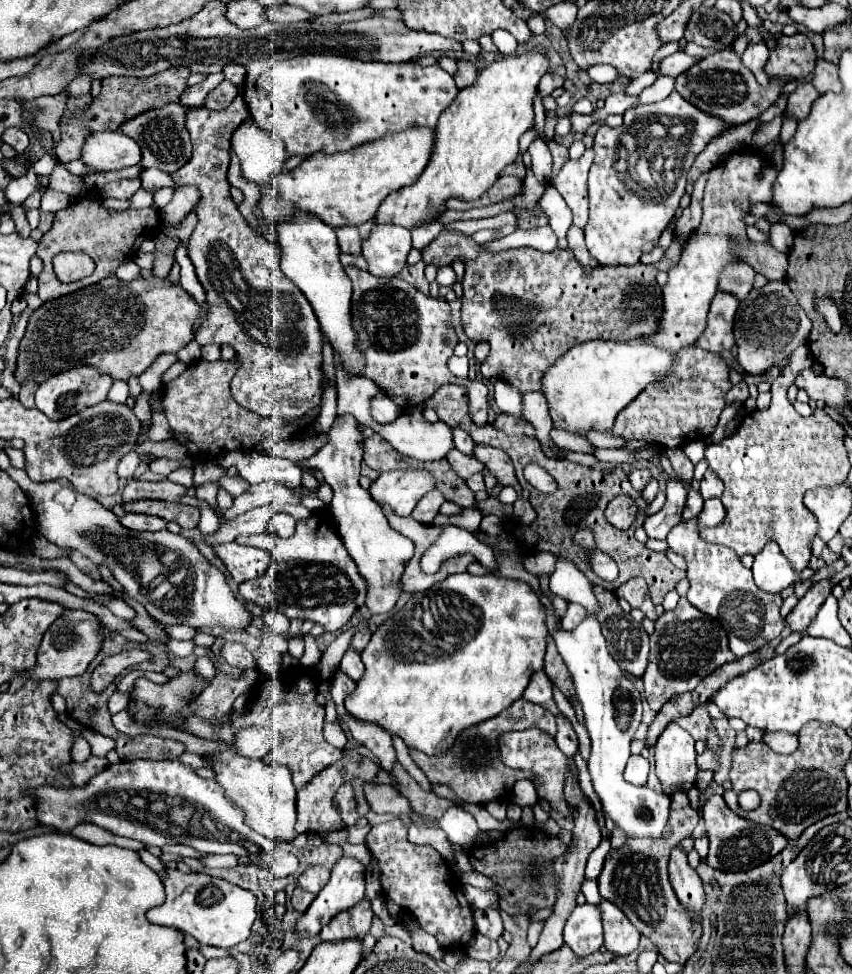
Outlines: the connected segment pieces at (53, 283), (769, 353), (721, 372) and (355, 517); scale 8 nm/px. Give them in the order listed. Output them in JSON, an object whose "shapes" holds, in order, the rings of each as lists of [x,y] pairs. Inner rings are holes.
{"shapes":[[[[83,197],[83,199],[73,201],[71,207],[59,209],[55,213],[55,221],[53,221],[51,231],[43,235],[43,239],[39,241],[39,249],[37,249],[37,255],[45,263],[43,273],[39,275],[39,297],[43,301],[49,301],[49,299],[73,293],[81,287],[87,287],[91,283],[97,283],[99,279],[113,275],[113,271],[125,259],[129,259],[145,239],[153,239],[157,235],[159,223],[161,223],[161,217],[159,217],[159,211],[155,205],[149,211],[121,211],[121,213],[117,211],[115,213],[111,209],[105,209],[95,199]],[[85,247],[99,247],[99,249],[85,249]],[[61,251],[83,251],[83,253],[87,253],[95,261],[93,275],[79,279],[75,283],[61,283],[53,271],[53,257]]],[[[769,281],[765,287],[753,289],[735,313],[733,335],[739,349],[739,367],[749,375],[767,373],[775,363],[787,359],[797,347],[807,343],[811,325],[811,319],[805,315],[785,281]]],[[[697,345],[683,347],[675,355],[675,367],[671,367],[671,375],[659,383],[651,383],[651,387],[645,387],[645,391],[617,415],[611,433],[625,439],[655,443],[659,447],[681,447],[689,441],[707,439],[719,421],[729,389],[729,365],[719,355]]],[[[349,413],[337,415],[331,429],[327,431],[327,437],[329,437],[329,441],[323,445],[323,449],[319,449],[303,465],[321,469],[325,483],[329,483],[335,491],[333,501],[331,501],[333,519],[337,523],[339,535],[343,539],[351,559],[357,563],[359,575],[363,575],[363,579],[367,583],[365,605],[369,607],[371,613],[389,613],[395,607],[399,595],[403,593],[403,583],[399,583],[399,579],[405,571],[405,563],[413,557],[415,547],[407,537],[403,537],[389,525],[381,507],[375,505],[371,495],[359,485],[359,469],[361,469],[361,461],[363,461],[361,443],[365,439],[361,435],[359,421]]]]}

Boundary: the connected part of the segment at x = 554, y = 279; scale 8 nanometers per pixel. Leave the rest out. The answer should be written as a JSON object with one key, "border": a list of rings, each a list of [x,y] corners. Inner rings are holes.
{"border":[[[443,229],[437,239],[423,249],[423,261],[433,265],[451,265],[455,259],[465,263],[465,281],[463,281],[463,307],[461,323],[463,331],[471,341],[491,343],[489,357],[481,363],[481,373],[485,379],[497,377],[519,391],[539,391],[541,377],[547,367],[551,367],[567,349],[591,341],[631,341],[645,337],[655,331],[655,323],[663,309],[661,287],[655,279],[657,264],[631,265],[631,267],[595,267],[583,269],[583,265],[571,255],[571,249],[555,249],[543,253],[531,247],[507,249],[501,253],[491,253],[485,245],[475,245],[473,237]],[[509,299],[521,301],[519,313],[509,313]]]}

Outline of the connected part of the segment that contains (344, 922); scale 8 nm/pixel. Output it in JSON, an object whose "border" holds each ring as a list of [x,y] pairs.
{"border":[[[361,901],[351,911],[337,915],[327,927],[321,929],[319,937],[321,941],[331,941],[331,943],[339,943],[343,939],[353,939],[353,937],[363,939],[371,929],[371,921],[373,921],[371,903]]]}

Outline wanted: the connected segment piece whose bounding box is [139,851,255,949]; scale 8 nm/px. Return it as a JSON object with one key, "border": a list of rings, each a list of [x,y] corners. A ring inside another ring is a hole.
{"border":[[[139,851],[143,863],[151,867],[157,875],[165,875],[163,885],[167,893],[167,901],[159,907],[153,907],[147,913],[147,919],[155,925],[177,927],[187,935],[193,935],[201,945],[211,947],[233,947],[245,941],[251,933],[251,925],[255,921],[255,895],[245,891],[229,881],[209,877],[205,873],[181,873],[163,865],[161,861],[153,863],[153,855],[149,851]]]}

